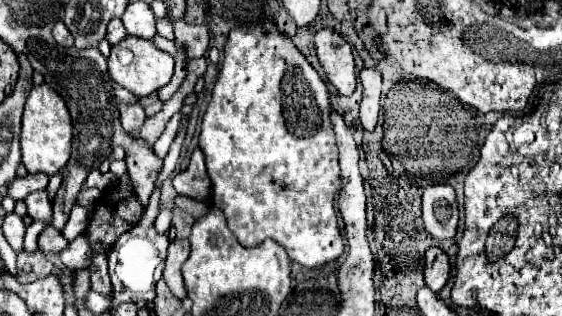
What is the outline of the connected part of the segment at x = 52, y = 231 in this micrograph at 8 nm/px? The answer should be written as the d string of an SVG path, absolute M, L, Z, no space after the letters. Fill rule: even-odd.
M48 226L40 232L38 236L38 248L44 254L60 254L64 248L68 246L68 240L62 236L60 230L56 230L54 226Z

